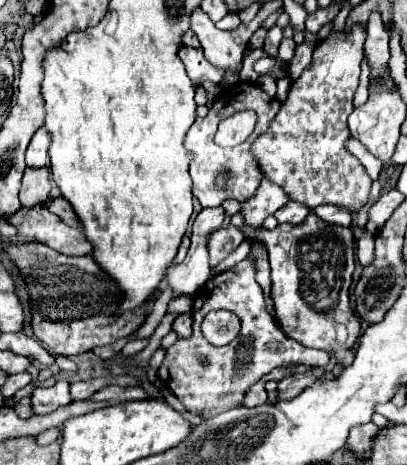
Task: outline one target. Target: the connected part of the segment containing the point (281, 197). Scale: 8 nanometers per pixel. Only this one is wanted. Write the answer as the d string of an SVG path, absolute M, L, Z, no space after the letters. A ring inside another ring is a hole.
M263 179L257 193L241 203L241 213L245 215L245 223L253 227L263 227L263 219L273 215L287 201L289 197L283 193L281 187L273 185L269 179Z

